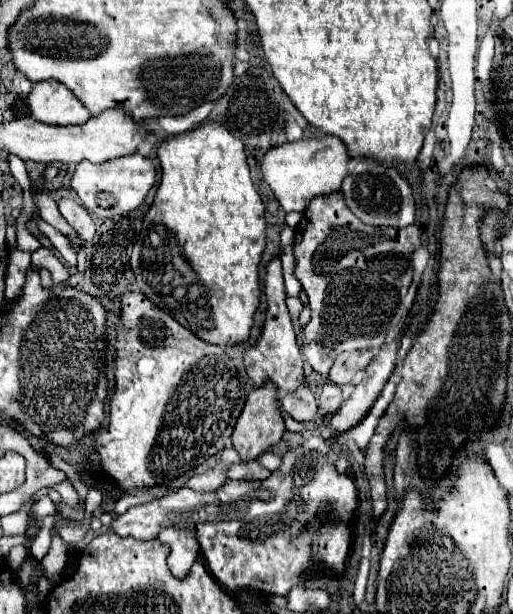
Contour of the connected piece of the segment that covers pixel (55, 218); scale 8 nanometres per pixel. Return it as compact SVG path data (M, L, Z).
M42 194L42 196L40 196L40 200L38 200L38 208L40 208L40 216L42 216L42 220L46 220L48 224L52 224L58 232L62 232L62 234L66 234L66 236L76 238L78 242L82 242L80 236L74 232L74 228L72 228L72 226L64 220L64 216L58 212L56 202L54 202L48 194Z

